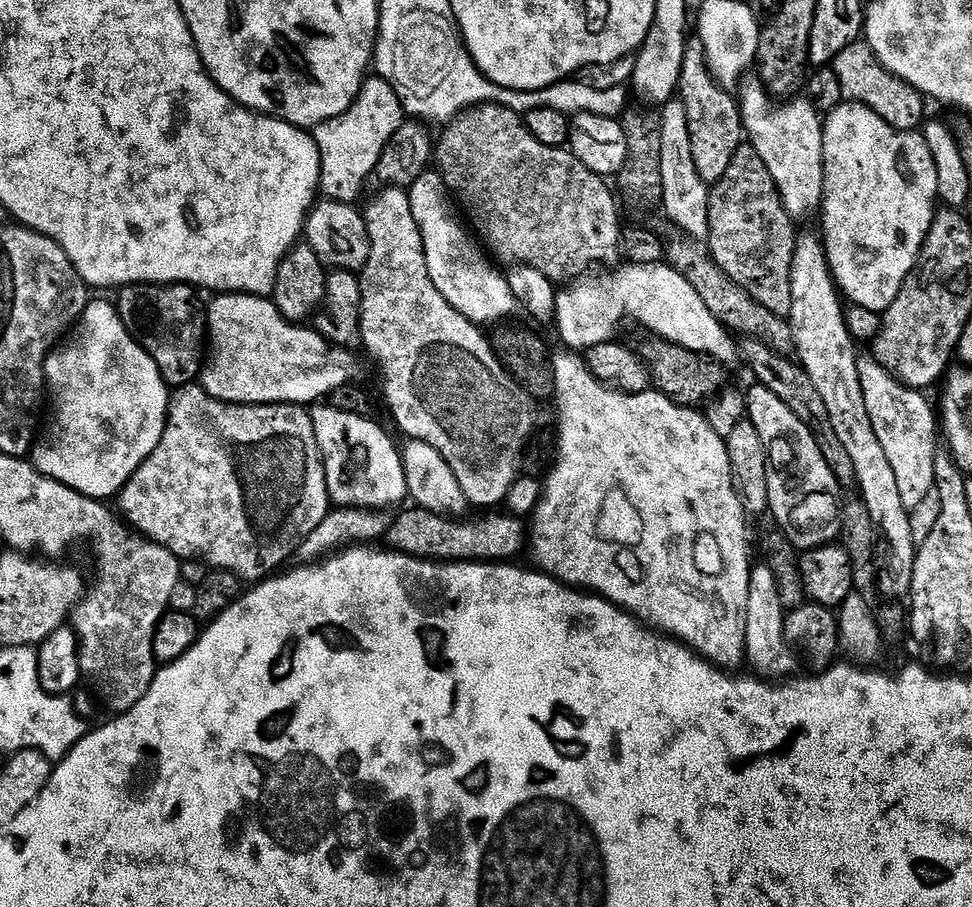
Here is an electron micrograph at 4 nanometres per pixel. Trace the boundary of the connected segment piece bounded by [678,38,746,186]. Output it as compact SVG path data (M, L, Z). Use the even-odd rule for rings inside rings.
M698 38L689 39L688 49L684 52L678 96L686 106L690 140L696 140L694 166L708 185L714 185L726 172L730 158L734 158L741 144L745 143L746 133L733 93L717 83L712 69L708 66L708 60L704 57L704 43Z

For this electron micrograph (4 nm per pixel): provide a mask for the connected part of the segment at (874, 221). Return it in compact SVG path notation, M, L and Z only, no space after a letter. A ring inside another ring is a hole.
M840 102L840 105L838 105L829 116L825 115L823 117L822 123L824 125L824 199L822 201L822 213L824 212L823 251L826 256L832 252L854 252L854 254L856 254L856 262L854 262L854 282L847 288L847 290L850 290L847 299L851 301L851 303L856 303L858 307L865 308L868 312L883 314L888 311L888 307L894 302L894 298L898 298L900 288L906 282L910 270L914 270L914 266L918 262L920 251L924 245L924 239L932 225L932 219L936 217L938 211L939 186L938 170L935 168L935 160L932 157L929 146L927 146L927 142L919 131L900 132L894 126L890 126L882 118L878 118L878 114L874 114L874 110L870 110L861 104Z

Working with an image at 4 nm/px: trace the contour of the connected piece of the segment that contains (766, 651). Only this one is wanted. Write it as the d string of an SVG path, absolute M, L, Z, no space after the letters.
M767 562L753 567L748 583L746 598L746 653L747 663L757 668L759 675L764 678L786 678L796 668L797 653L793 651L784 637L784 618L786 609L782 606L782 598L778 598L778 582Z

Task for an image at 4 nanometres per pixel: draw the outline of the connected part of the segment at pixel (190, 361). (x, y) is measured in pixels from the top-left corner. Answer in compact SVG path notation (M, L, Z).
M125 284L115 301L126 330L150 354L165 384L173 389L193 383L206 356L206 312L190 284Z

